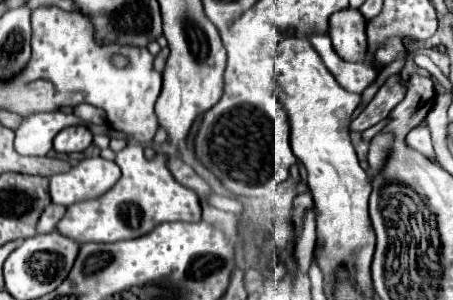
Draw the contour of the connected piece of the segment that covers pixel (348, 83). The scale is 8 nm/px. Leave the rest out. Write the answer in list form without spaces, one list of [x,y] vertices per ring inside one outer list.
[[[311,35],[311,43],[319,51],[327,69],[335,75],[335,79],[347,91],[363,93],[377,79],[377,71],[371,67],[371,63],[345,63],[345,61],[341,61],[341,57],[333,51],[331,39],[327,35]]]

